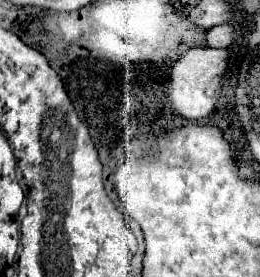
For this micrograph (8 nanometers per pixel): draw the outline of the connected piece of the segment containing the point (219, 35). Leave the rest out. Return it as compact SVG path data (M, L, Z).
M231 24L213 26L207 30L207 46L211 48L229 48L235 40L235 28Z

